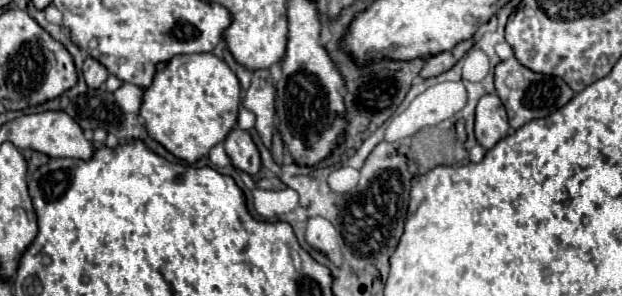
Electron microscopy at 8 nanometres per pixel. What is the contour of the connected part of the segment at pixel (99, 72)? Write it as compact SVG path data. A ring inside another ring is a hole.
M89 55L83 63L83 75L85 75L85 81L89 87L101 87L105 83L105 79L109 77L109 71L97 59L93 59Z

